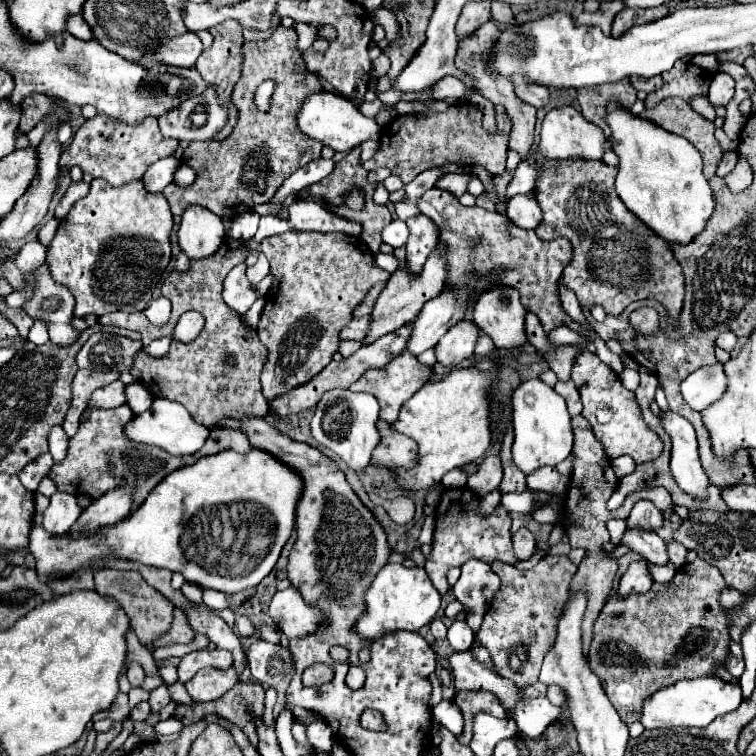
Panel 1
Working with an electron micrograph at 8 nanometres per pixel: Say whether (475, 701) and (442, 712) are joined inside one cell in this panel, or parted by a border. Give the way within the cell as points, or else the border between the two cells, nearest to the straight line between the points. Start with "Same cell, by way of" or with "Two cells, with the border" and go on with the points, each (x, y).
Two cells, with the border (453, 700), (465, 719), (463, 733), (456, 735)

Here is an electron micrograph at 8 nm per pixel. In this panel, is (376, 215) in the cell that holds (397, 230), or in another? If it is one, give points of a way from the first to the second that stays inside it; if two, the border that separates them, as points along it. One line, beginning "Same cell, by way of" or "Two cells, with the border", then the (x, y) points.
Two cells, with the border (382, 243), (381, 232), (387, 224), (390, 224), (394, 220), (394, 217)

